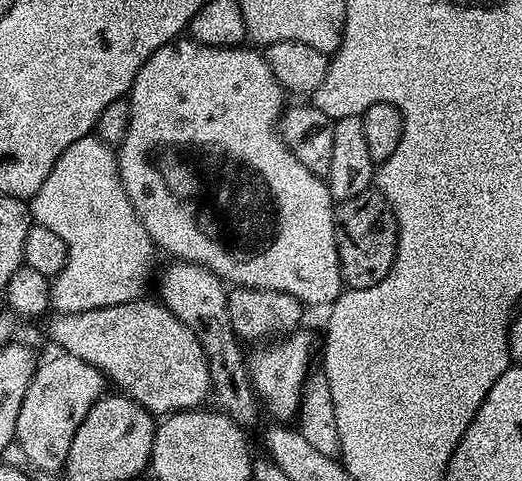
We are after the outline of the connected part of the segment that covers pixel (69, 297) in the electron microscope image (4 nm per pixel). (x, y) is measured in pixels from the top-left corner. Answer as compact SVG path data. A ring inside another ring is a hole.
M90 133L75 141L75 145L67 148L59 161L55 161L51 173L47 173L47 181L43 181L43 185L32 197L31 219L36 226L51 229L51 233L63 237L67 245L67 265L51 283L51 307L54 312L62 315L83 313L142 298L144 291L141 290L149 279L155 244L127 197L117 168L117 151L98 139L96 134Z

